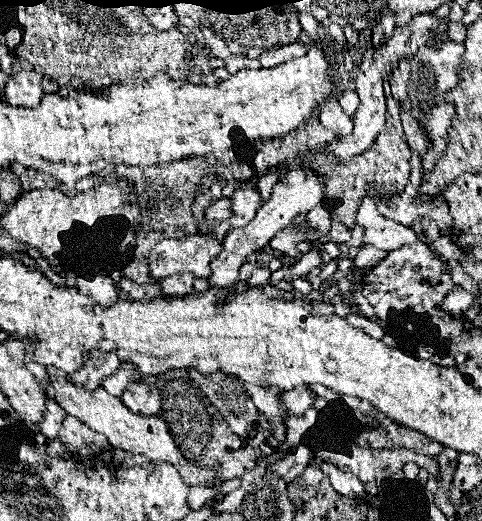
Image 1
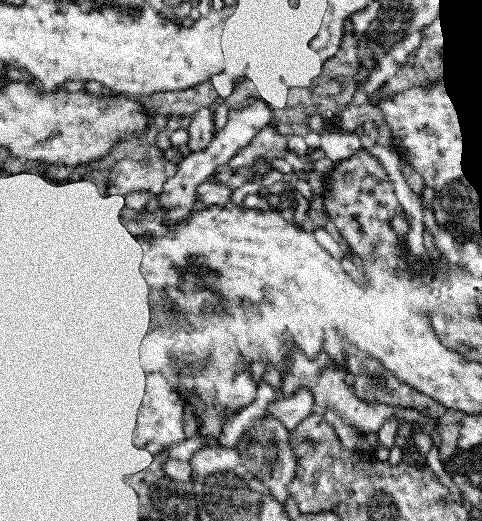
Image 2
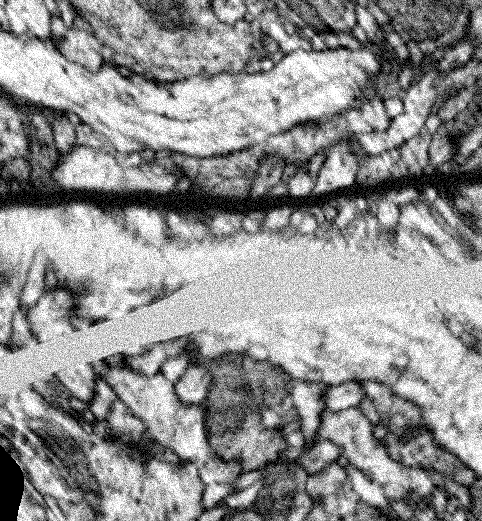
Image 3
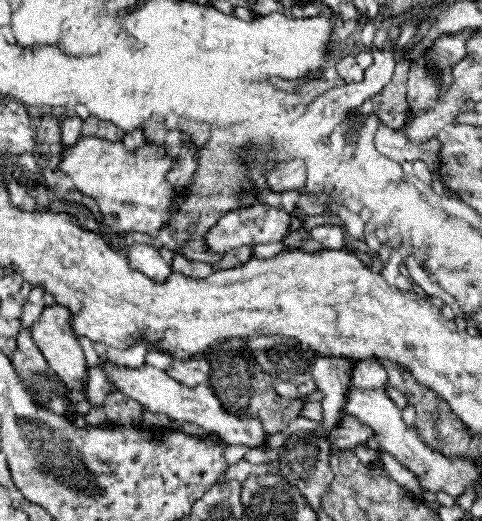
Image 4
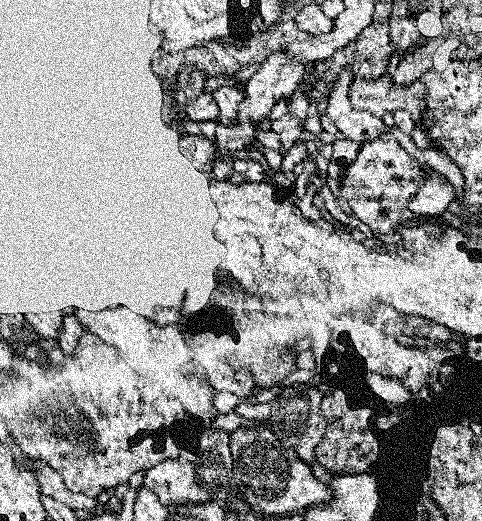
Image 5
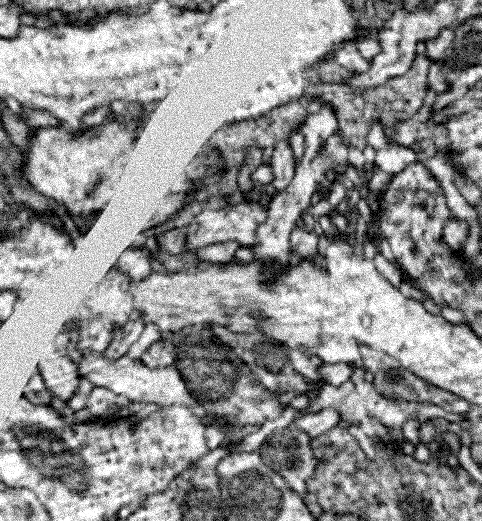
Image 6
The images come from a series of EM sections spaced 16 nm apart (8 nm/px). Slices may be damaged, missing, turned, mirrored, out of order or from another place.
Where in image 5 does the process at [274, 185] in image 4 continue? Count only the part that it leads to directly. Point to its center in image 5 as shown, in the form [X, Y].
[203, 110]

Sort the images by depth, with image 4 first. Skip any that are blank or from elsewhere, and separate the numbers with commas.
4, 5, 3, 1, 6, 2

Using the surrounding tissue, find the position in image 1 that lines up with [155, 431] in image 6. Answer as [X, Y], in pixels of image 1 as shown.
[139, 485]

